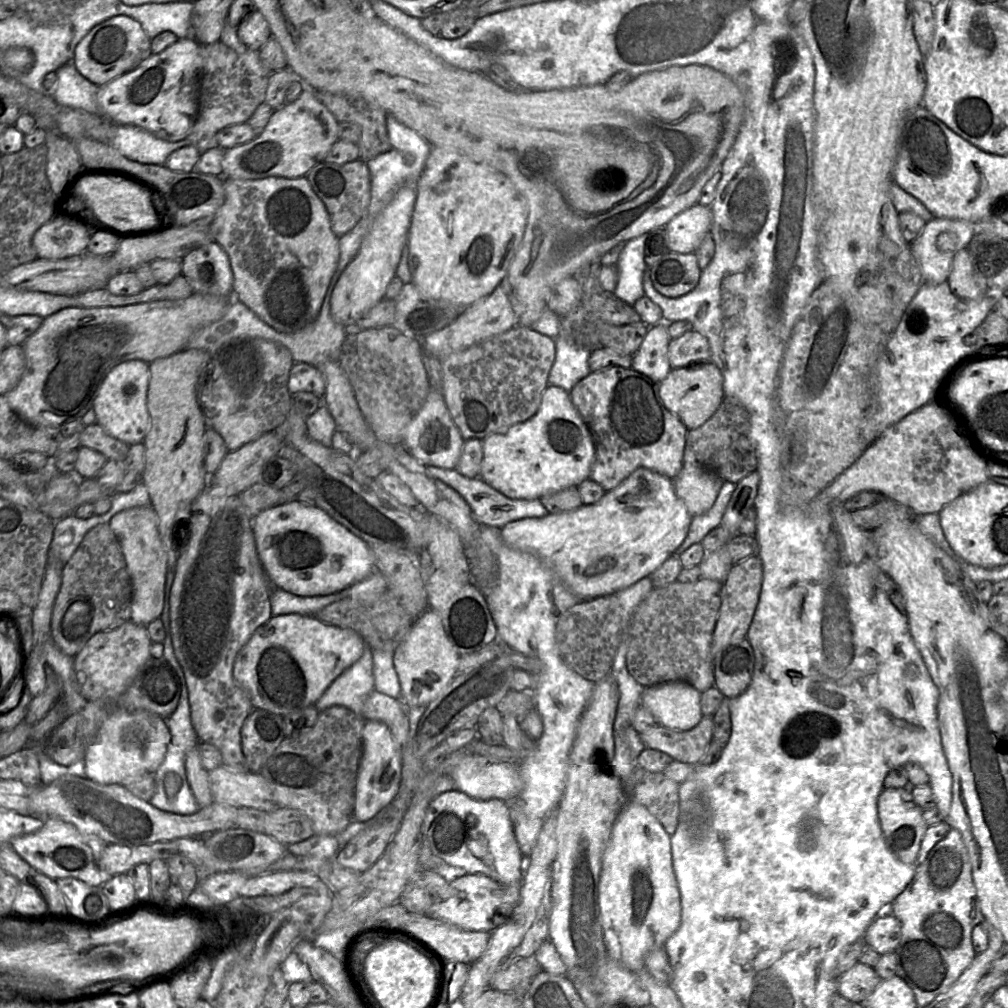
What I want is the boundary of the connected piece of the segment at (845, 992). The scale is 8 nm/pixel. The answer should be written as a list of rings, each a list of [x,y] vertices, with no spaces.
[[[857,962],[838,978],[837,993],[847,1000],[863,1004],[880,981],[872,967]]]

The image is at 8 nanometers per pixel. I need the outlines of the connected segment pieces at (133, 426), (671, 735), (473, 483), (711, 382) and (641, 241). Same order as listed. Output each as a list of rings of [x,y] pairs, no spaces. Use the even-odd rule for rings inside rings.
[[[128,360],[113,367],[102,381],[92,409],[104,431],[128,445],[143,442],[149,427],[150,417],[147,408],[149,386],[149,364],[141,360]]]
[[[703,716],[691,730],[677,731],[657,724],[639,735],[647,748],[665,752],[679,762],[698,764],[713,739],[713,732],[713,716]]]
[[[426,466],[426,473],[454,489],[469,505],[474,519],[481,526],[502,528],[507,523],[524,518],[539,518],[549,512],[540,499],[512,499],[495,490],[480,478],[469,478],[456,469],[444,469],[436,466]]]
[[[711,361],[673,368],[659,383],[659,394],[666,408],[677,416],[688,430],[696,429],[711,418],[723,401],[723,376]]]
[[[642,234],[624,244],[616,262],[617,284],[613,294],[629,305],[644,295],[643,274],[648,268],[644,260],[647,234]]]

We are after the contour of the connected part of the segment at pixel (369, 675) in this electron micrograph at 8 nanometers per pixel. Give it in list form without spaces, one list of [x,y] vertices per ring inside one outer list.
[[[364,642],[364,651],[359,660],[333,681],[315,705],[318,712],[335,705],[344,706],[364,718],[364,702],[374,689],[372,650]]]

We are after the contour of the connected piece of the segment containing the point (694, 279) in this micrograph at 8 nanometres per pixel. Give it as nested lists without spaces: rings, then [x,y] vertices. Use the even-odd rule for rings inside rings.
[[[669,251],[650,267],[650,277],[661,295],[678,298],[696,287],[701,271],[695,253]]]

